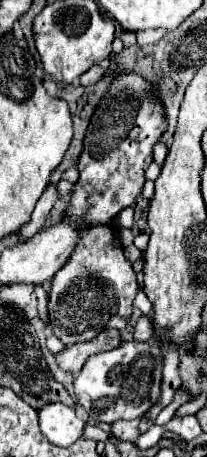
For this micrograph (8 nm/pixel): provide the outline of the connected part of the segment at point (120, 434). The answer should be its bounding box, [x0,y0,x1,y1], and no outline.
[110,419,140,441]

